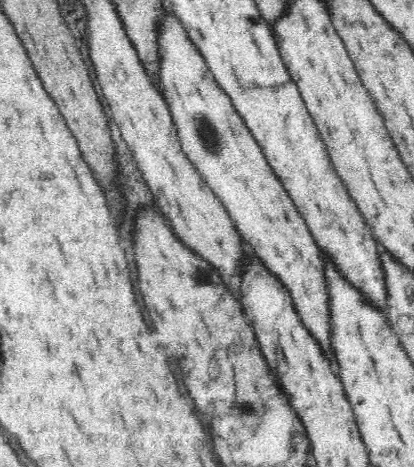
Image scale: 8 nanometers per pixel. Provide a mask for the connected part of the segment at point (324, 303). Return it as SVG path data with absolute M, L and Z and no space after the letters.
M166 7L168 10L158 38L162 51L160 79L165 93L162 96L174 119L181 149L228 211L253 258L257 258L259 264L276 277L288 292L301 325L308 329L309 336L316 340L325 358L336 369L331 346L331 296L321 250L313 240L304 218L297 212L292 198L285 192L284 185L277 180L272 167L265 160L260 145L256 144L252 133L237 116L232 101L213 80L204 57L193 48L192 41L185 36L184 28L173 16L172 9Z

